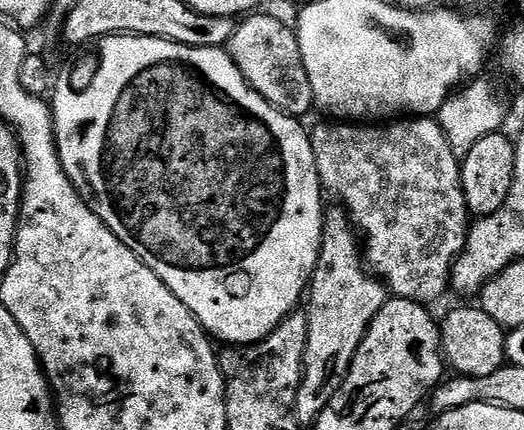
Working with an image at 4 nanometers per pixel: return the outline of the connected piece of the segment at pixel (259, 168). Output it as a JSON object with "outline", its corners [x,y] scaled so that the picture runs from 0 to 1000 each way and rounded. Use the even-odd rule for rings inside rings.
{"outline":[[[219,81],[219,100],[204,100],[204,121],[197,126],[197,165],[189,165],[181,202],[174,202],[166,221],[145,226],[135,221],[128,184],[107,181],[103,230],[105,328],[135,428],[156,437],[158,416],[166,423],[164,460],[177,474],[193,514],[200,514],[208,535],[239,572],[254,579],[258,595],[284,616],[284,626],[292,626],[307,653],[315,653],[321,672],[370,728],[405,791],[426,802],[494,798],[573,712],[605,616],[620,498],[620,447],[605,402],[594,316],[588,298],[578,298],[565,270],[544,265],[481,207],[427,112],[363,109],[275,81]]]}

